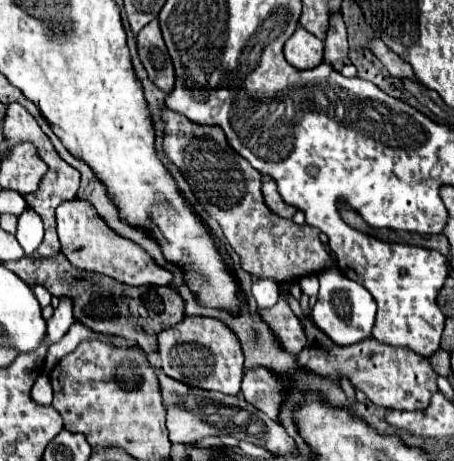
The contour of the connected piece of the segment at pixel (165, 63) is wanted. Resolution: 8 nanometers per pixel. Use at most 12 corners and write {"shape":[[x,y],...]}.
{"shape":[[157,20],[139,30],[137,52],[157,88],[171,92],[175,72]]}

